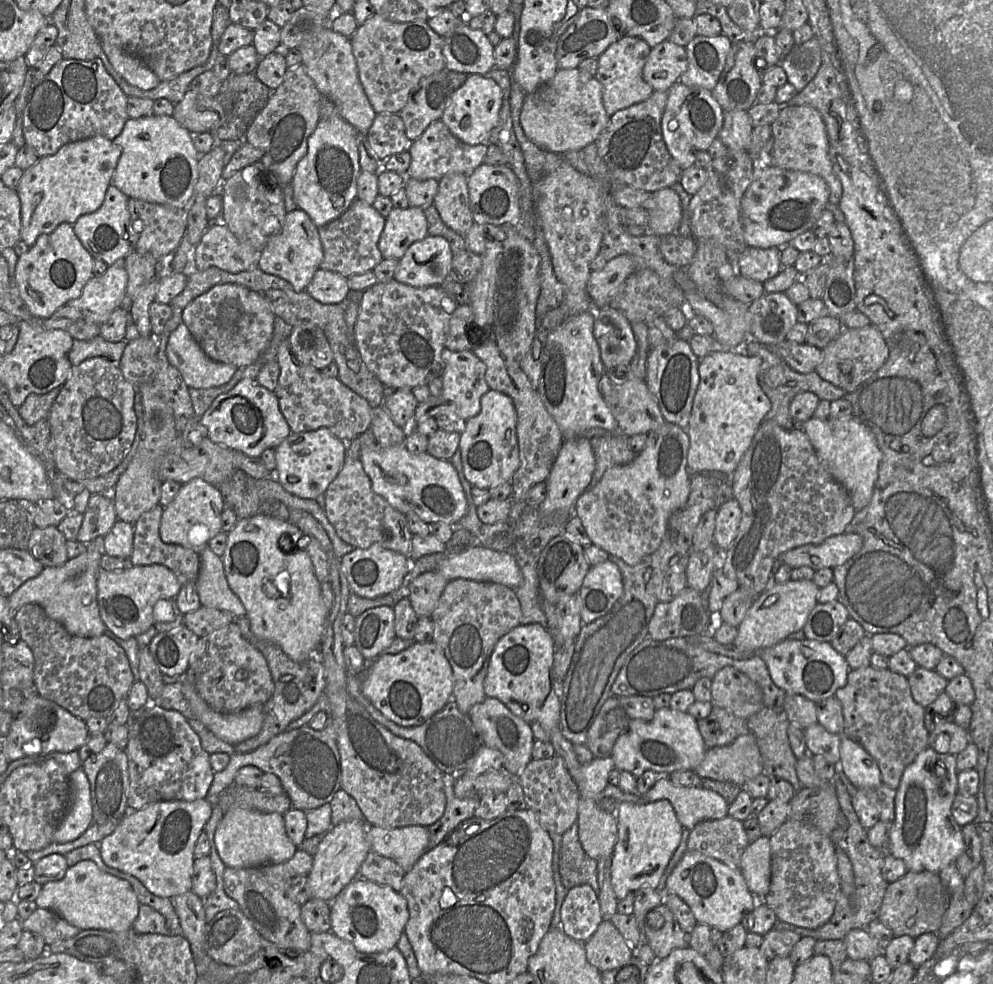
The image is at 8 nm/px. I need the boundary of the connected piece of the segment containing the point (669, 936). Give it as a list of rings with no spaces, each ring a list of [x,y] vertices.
[[[661,904],[652,912],[657,912],[664,919],[660,929],[651,929],[646,924],[644,942],[646,942],[658,959],[666,958],[674,949],[689,947],[689,935],[685,933],[674,913],[666,904]]]

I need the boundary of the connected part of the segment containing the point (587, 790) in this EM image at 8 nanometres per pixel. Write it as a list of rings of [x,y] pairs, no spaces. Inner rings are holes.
[[[594,758],[588,764],[581,764],[572,777],[576,783],[580,797],[598,800],[608,785],[609,773],[615,769],[614,760],[608,758]]]

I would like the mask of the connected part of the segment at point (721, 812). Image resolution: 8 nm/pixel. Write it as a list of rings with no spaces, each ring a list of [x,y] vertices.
[[[660,776],[642,795],[649,803],[668,800],[680,824],[688,830],[692,830],[701,821],[721,819],[728,815],[729,805],[717,792],[703,787],[676,785],[669,776]]]

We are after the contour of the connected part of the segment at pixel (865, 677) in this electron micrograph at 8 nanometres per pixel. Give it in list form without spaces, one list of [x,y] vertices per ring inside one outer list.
[[[871,665],[850,669],[845,686],[836,691],[835,697],[841,703],[843,711],[842,737],[859,743],[876,760],[882,784],[897,790],[905,768],[928,747],[929,738],[924,725],[924,708],[913,700],[907,678],[889,669],[877,669]]]

